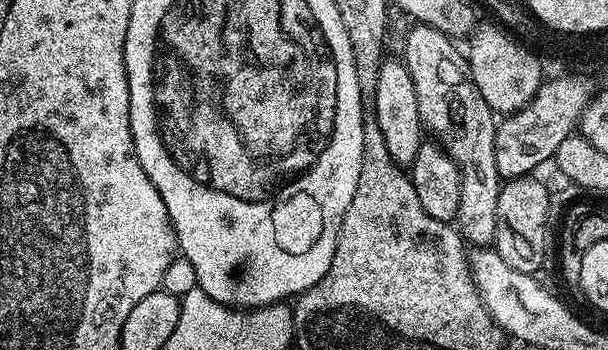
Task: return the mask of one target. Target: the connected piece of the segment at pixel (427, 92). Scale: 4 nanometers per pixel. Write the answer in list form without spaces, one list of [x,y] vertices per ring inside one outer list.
[[[422,24],[412,25],[403,44],[402,61],[407,64],[409,76],[413,76],[413,86],[417,88],[417,112],[421,112],[424,131],[434,141],[443,147],[444,152],[459,166],[461,180],[461,204],[457,229],[468,243],[479,248],[487,248],[495,241],[497,232],[497,200],[501,179],[497,172],[495,159],[495,127],[497,115],[485,104],[485,96],[477,92],[477,84],[473,84],[471,66],[467,62],[467,55],[462,49],[458,50],[456,43],[447,38],[437,28]]]

